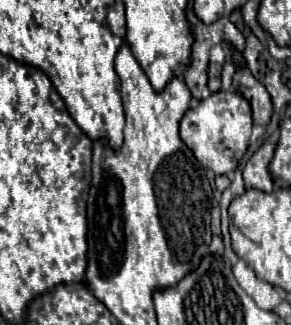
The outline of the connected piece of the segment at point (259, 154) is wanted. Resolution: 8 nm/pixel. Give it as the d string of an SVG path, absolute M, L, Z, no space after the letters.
M265 142L247 162L245 170L243 170L243 180L245 180L245 188L255 188L261 192L271 192L273 190L273 180L267 172L267 166L273 158L275 152L275 144Z

